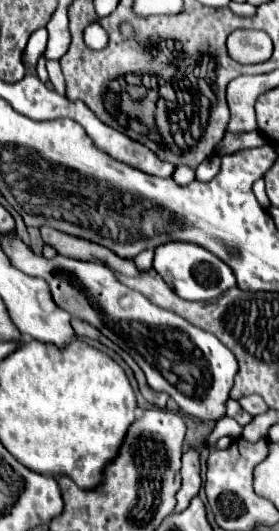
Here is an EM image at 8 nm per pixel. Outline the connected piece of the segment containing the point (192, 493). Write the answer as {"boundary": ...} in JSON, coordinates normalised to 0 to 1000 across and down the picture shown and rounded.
{"boundary":[[[674,846],[652,857],[652,917],[631,928],[631,955],[624,966],[659,962],[674,955],[674,947],[710,932],[717,913],[724,913],[724,898],[717,898],[717,868],[710,868],[710,849]]]}

